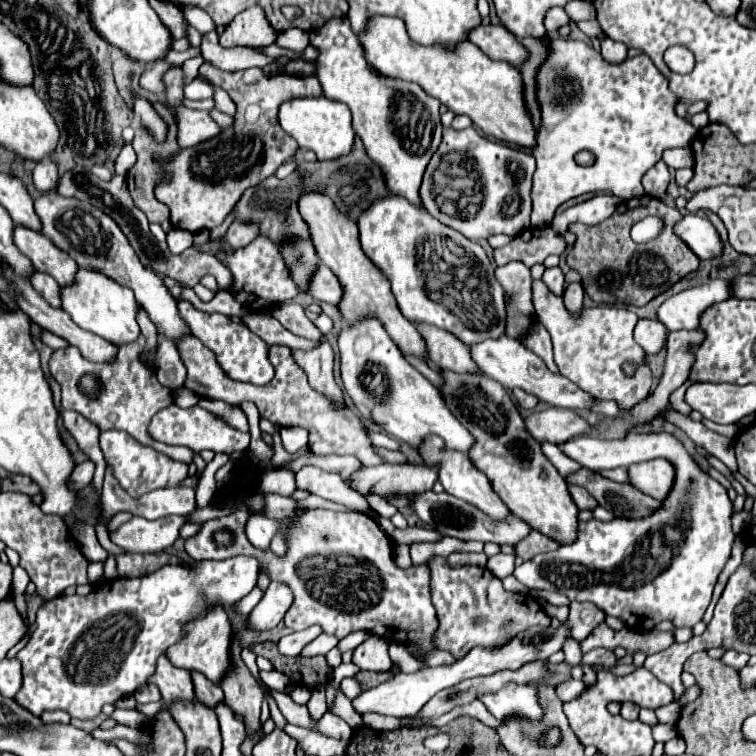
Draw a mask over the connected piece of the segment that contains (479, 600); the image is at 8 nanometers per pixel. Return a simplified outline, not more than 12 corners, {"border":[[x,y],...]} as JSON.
{"border":[[430,560],[438,646],[502,648],[550,616],[488,568]]}

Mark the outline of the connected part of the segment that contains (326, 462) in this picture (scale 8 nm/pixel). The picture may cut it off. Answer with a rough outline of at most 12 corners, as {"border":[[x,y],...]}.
{"border":[[306,454],[288,466],[298,470],[314,464],[348,480],[362,464],[354,456]]}

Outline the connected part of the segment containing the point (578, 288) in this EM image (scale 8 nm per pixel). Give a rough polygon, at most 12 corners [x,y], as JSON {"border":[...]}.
{"border":[[580,282],[564,290],[564,306],[570,314],[584,310],[584,288]]}

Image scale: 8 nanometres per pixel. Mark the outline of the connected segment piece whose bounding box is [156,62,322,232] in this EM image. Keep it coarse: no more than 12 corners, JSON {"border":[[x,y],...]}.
{"border":[[262,68],[200,76],[236,124],[180,150],[156,198],[188,232],[220,226],[246,188],[296,156],[280,104],[316,76]]}

